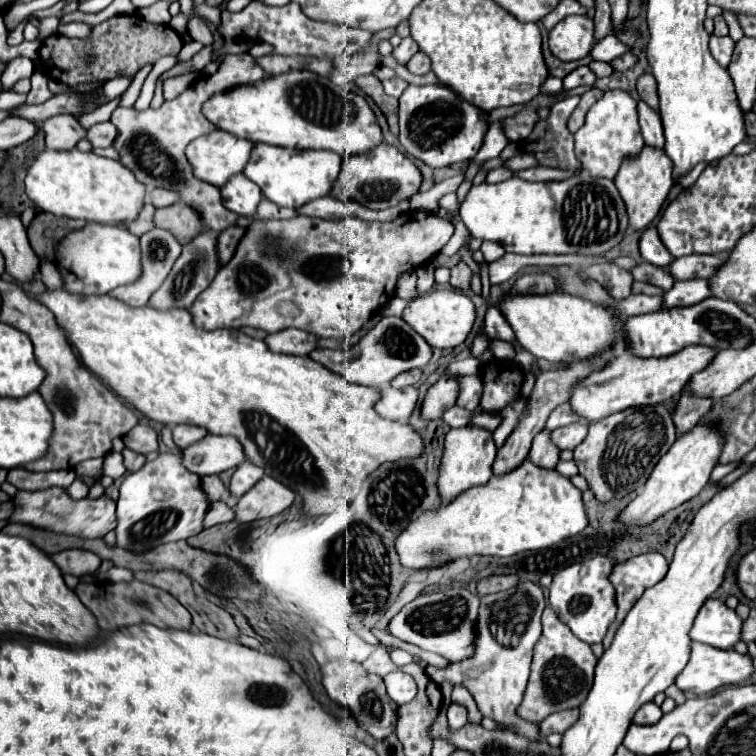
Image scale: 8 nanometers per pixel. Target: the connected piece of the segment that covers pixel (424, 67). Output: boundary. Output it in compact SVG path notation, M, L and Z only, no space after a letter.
M416 52L412 58L410 58L410 62L406 64L406 68L412 72L412 74L428 74L430 72L430 60L428 60L428 56L424 54L424 52Z

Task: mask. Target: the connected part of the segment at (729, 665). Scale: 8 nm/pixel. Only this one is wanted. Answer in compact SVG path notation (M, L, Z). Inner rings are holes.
M692 642L690 644L690 662L686 664L686 668L676 676L676 686L682 692L692 692L696 696L700 694L708 694L720 686L728 686L728 684L740 684L744 682L750 674L754 672L752 660L750 656L742 656L736 650L718 650L718 648L710 648L708 644L700 644L700 642Z

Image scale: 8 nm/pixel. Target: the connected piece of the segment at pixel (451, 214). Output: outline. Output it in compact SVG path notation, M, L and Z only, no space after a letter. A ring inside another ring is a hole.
M450 192L450 194L446 194L444 198L441 198L439 201L439 206L440 208L446 208L446 210L448 210L448 220L454 224L454 218L456 218L456 210L458 210L458 206L460 206L456 192Z

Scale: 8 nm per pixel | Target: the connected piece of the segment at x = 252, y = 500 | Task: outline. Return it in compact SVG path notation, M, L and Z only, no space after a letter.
M264 476L260 482L256 482L248 494L244 494L234 510L236 522L252 522L260 518L270 518L286 510L294 500L294 492L280 484L278 480Z

